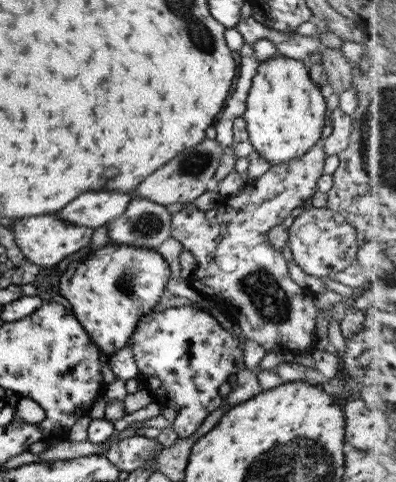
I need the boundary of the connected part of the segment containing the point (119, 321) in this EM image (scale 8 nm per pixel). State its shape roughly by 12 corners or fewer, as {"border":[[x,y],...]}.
{"border":[[110,241],[61,295],[111,356],[166,291],[160,251]]}

